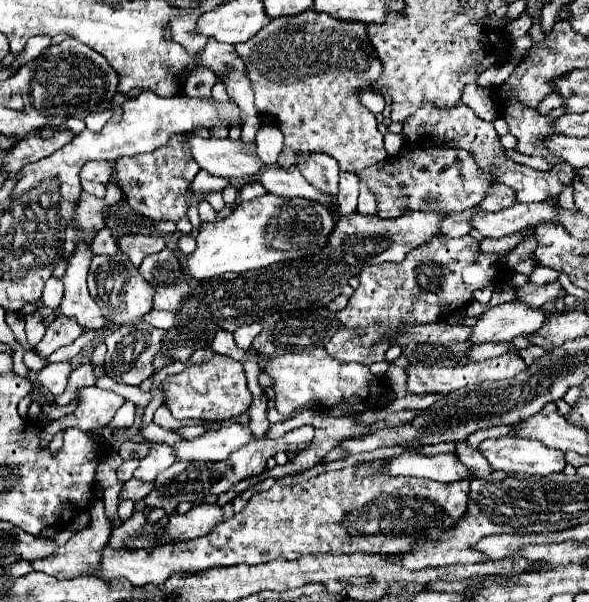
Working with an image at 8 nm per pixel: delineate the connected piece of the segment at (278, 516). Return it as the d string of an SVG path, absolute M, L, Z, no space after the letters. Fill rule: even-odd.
M354 466L344 470L322 472L296 486L274 484L266 492L258 492L250 498L246 508L234 514L230 520L218 524L210 536L202 536L188 542L166 544L154 548L154 552L130 552L130 548L110 548L104 544L100 554L98 570L102 578L126 578L134 586L158 586L164 584L172 572L202 572L214 566L234 566L234 564L262 564L274 558L298 560L302 554L352 554L352 552L370 552L370 554L398 554L406 552L412 544L422 544L426 536L438 540L444 530L458 522L466 512L470 480L460 480L452 484L442 484L426 478L406 478L406 476L388 476L372 474L366 478L352 480L356 472Z

